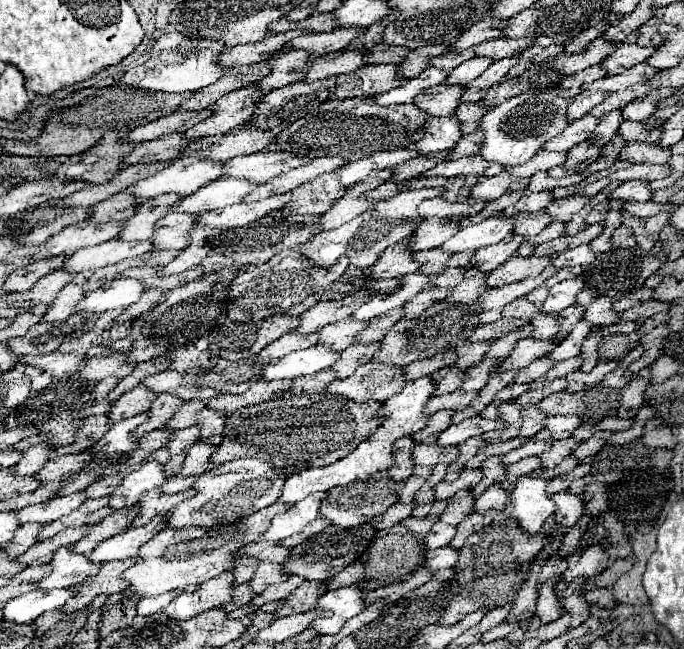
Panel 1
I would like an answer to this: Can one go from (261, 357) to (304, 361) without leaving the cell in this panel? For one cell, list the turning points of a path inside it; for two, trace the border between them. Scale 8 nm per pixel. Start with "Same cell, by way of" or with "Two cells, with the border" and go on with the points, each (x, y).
Two cells, with the border (265, 365), (283, 358), (286, 354), (290, 354), (290, 352), (317, 345)

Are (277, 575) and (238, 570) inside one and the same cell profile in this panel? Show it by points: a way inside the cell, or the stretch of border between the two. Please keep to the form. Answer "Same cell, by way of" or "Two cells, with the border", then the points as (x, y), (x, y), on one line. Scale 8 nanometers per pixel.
Two cells, with the border (246, 583), (248, 582), (248, 580), (251, 580), (253, 578), (256, 564), (259, 561)

